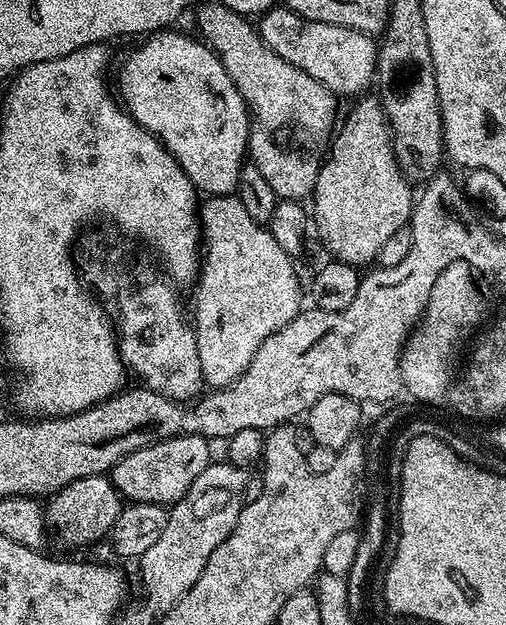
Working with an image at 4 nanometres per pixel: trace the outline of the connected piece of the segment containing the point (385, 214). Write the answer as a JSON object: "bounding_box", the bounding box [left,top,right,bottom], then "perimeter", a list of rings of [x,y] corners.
{"bounding_box":[310,94,414,266],"perimeter":[[[364,94],[353,104],[356,105],[345,116],[343,113],[331,137],[328,161],[325,159],[320,165],[318,182],[310,197],[310,220],[329,257],[361,266],[375,261],[386,238],[409,227],[414,188],[396,161],[392,129],[379,99]]]}

